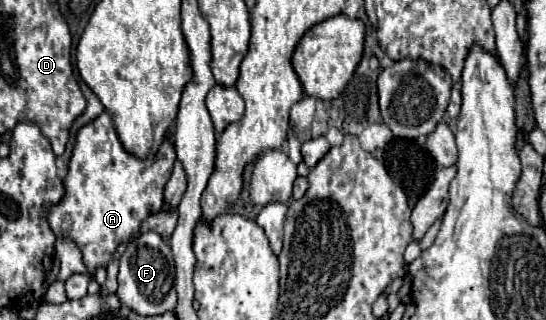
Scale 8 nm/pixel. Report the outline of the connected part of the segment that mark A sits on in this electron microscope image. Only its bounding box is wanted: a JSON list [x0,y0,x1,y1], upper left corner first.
[49,112,175,274]

